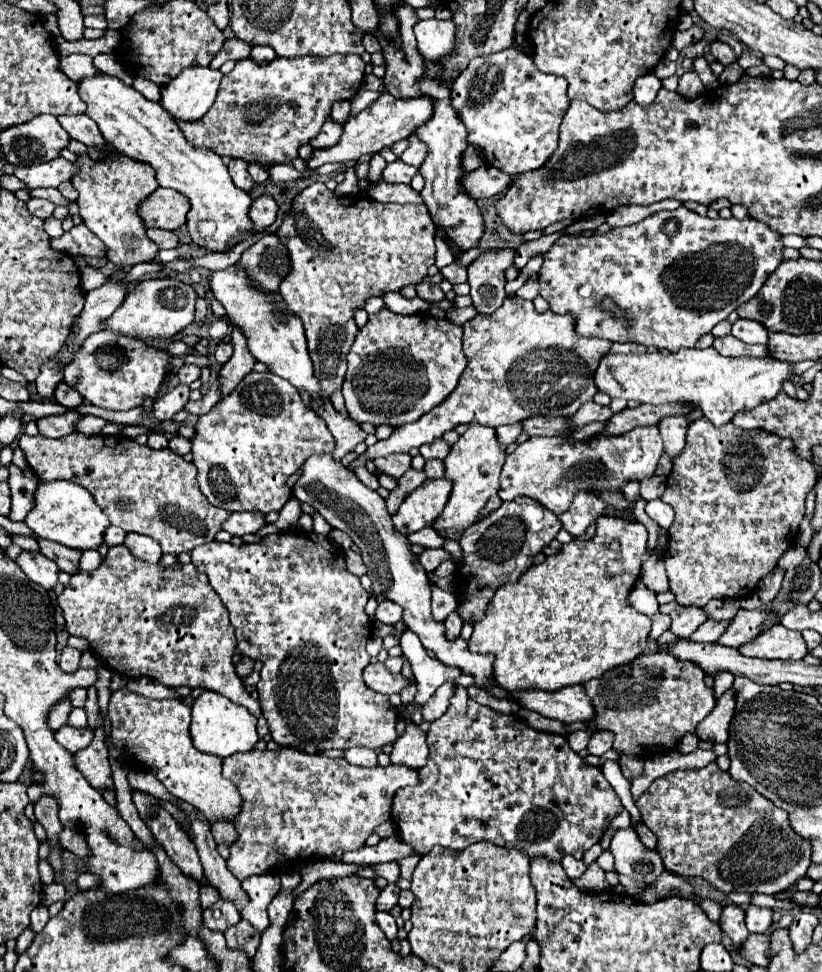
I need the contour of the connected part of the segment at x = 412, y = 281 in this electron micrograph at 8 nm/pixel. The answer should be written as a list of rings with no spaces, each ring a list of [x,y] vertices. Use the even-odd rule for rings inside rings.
[[[313,183],[295,197],[289,215],[277,229],[277,235],[281,235],[281,241],[287,243],[291,255],[291,273],[281,283],[279,293],[289,311],[303,321],[309,357],[315,367],[315,377],[321,385],[319,393],[331,397],[343,387],[347,371],[345,357],[359,331],[353,321],[353,311],[363,307],[365,299],[371,295],[399,291],[405,285],[417,285],[427,275],[427,269],[435,263],[435,223],[427,207],[377,203],[365,195],[335,197],[325,183]]]

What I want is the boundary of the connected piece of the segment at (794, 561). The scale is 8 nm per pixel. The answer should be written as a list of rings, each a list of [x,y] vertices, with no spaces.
[[[794,545],[780,557],[778,560],[778,566],[788,570],[798,567],[806,555],[806,549],[800,545]]]

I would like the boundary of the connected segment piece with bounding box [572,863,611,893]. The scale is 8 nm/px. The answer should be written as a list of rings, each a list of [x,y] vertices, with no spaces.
[[[591,863],[589,869],[580,878],[572,880],[572,883],[575,883],[581,891],[587,891],[587,893],[591,893],[591,891],[607,891],[611,887],[607,883],[607,879],[605,879],[603,869],[597,867],[595,863]]]

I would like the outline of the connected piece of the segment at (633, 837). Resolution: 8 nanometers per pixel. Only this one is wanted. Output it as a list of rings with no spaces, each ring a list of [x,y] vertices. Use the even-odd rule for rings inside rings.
[[[627,827],[627,829],[619,829],[613,839],[611,839],[611,853],[615,857],[615,871],[621,873],[621,875],[627,875],[635,881],[641,881],[641,883],[655,883],[663,873],[665,873],[665,865],[659,857],[657,851],[651,851],[647,849],[639,839],[637,839],[637,833],[633,831],[633,827]]]

